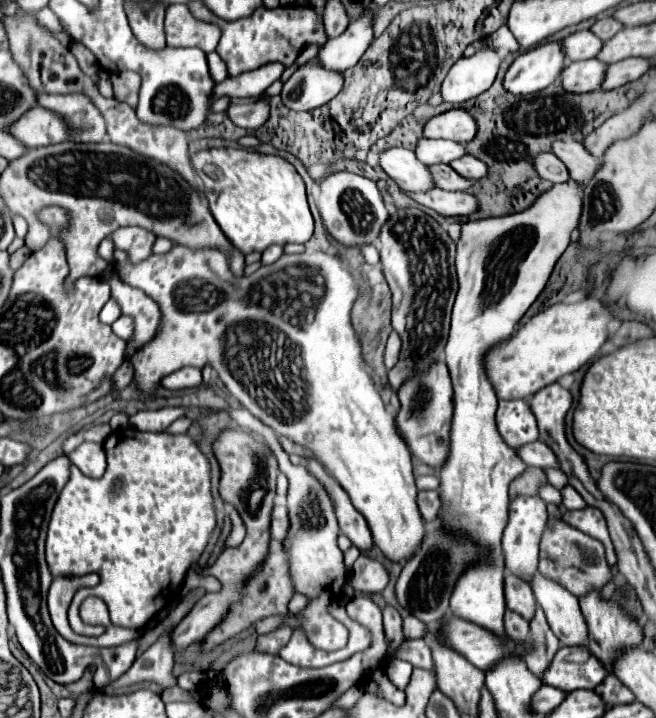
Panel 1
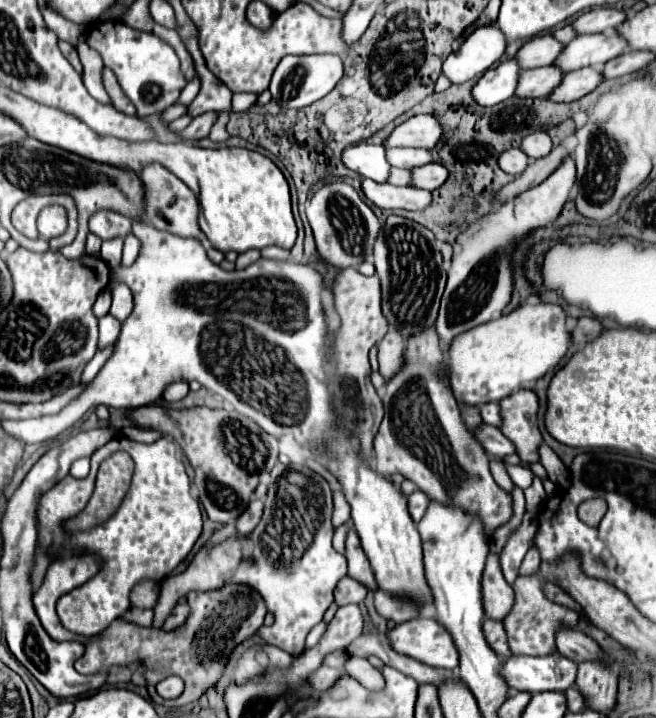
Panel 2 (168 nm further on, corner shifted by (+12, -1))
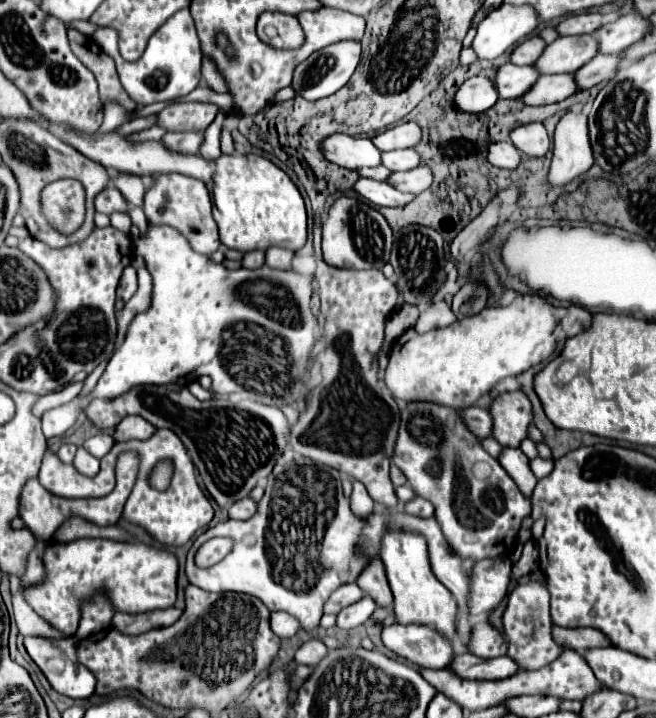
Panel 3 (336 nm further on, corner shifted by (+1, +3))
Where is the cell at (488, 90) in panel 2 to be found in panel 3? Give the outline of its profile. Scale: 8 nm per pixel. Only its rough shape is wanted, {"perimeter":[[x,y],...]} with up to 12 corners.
{"perimeter":[[487,75],[467,79],[455,91],[463,113],[483,113],[499,99]]}

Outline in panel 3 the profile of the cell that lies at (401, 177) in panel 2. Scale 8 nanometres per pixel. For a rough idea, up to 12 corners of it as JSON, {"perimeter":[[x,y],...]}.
{"perimeter":[[383,165],[359,169],[361,177],[385,181],[391,171]]}

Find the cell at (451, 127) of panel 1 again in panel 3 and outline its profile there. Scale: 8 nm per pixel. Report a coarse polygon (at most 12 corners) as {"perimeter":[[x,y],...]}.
{"perimeter":[[401,123],[371,137],[381,151],[419,143],[419,125]]}

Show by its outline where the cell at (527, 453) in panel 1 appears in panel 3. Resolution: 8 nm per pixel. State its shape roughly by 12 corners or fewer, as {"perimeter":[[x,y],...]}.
{"perimeter":[[483,407],[461,409],[475,437],[491,437],[491,415]]}

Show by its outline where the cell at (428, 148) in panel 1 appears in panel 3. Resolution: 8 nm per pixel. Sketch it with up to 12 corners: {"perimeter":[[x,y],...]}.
{"perimeter":[[413,149],[383,153],[383,167],[409,171],[421,165]]}

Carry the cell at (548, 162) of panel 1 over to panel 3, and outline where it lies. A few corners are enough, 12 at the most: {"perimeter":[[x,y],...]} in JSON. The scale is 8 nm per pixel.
{"perimeter":[[491,143],[487,159],[501,169],[515,169],[521,153],[511,143]]}

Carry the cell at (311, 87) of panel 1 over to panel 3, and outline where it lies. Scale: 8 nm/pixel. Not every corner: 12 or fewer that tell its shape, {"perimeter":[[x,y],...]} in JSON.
{"perimeter":[[339,41],[295,69],[295,93],[333,95],[351,79],[361,43]]}

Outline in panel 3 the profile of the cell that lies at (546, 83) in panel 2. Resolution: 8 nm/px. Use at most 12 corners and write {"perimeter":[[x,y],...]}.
{"perimeter":[[505,63],[491,79],[499,99],[523,95],[539,73],[535,67]]}

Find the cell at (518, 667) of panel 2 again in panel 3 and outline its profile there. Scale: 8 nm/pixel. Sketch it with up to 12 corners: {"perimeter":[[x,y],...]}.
{"perimeter":[[455,655],[447,669],[471,679],[507,679],[519,671],[511,657]]}

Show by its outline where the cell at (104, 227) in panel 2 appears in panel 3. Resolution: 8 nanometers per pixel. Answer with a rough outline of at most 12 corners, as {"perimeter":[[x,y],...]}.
{"perimeter":[[115,185],[95,197],[95,209],[111,215],[127,211],[127,203]]}

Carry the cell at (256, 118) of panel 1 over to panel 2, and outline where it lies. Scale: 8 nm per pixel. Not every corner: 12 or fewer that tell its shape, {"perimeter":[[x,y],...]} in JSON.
{"perimeter":[[216,111],[194,117],[180,135],[190,141],[208,137]]}

